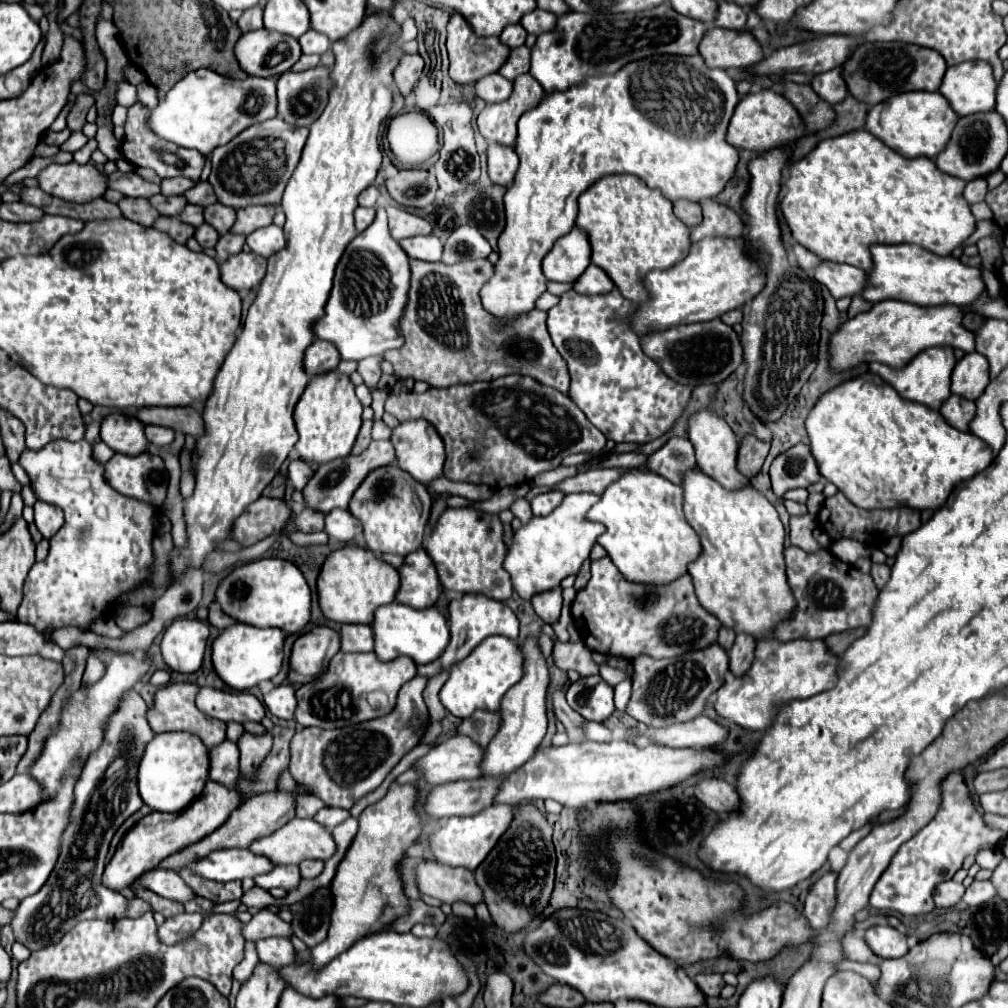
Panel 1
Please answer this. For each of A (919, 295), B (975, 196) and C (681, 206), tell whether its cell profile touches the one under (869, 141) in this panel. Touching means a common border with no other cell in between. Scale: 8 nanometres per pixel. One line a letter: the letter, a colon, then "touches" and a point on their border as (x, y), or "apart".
A: touches (902, 243)
B: touches (963, 195)
C: apart

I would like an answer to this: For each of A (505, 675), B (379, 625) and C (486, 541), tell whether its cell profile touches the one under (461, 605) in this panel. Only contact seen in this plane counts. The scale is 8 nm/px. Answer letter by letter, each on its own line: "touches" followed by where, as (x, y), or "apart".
A: touches (479, 644)
B: touches (444, 649)
C: touches (482, 594)

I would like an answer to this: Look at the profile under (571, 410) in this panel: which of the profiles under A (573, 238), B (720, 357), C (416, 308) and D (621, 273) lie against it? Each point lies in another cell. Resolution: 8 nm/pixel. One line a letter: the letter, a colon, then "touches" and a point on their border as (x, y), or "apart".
A: apart
B: apart
C: touches (500, 377)
D: apart

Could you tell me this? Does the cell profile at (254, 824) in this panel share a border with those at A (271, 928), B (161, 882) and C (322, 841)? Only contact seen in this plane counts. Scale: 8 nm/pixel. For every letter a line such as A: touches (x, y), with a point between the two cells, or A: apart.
A: apart
B: touches (168, 869)
C: touches (270, 833)

